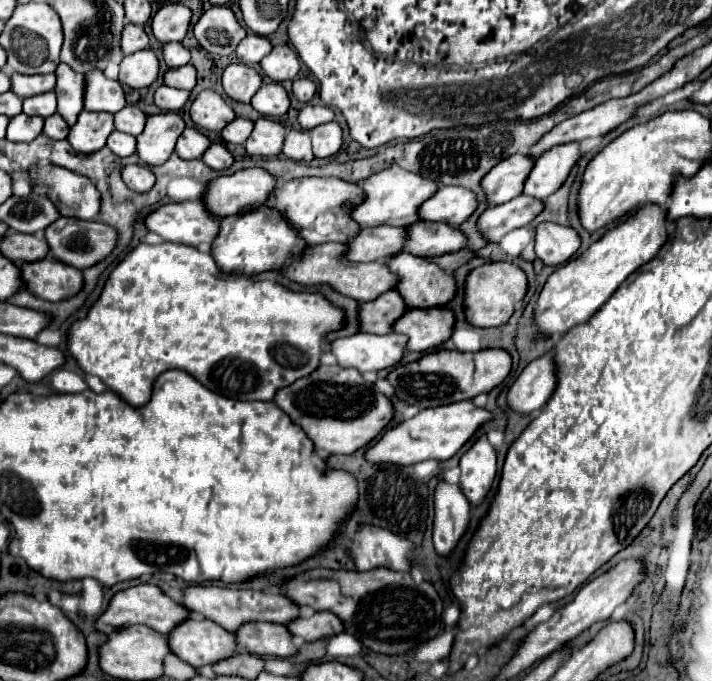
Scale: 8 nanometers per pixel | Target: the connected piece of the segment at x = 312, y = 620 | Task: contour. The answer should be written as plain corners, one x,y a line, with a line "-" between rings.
316,612
310,618
298,618
288,624
288,630
296,636
302,636
306,642
322,640
324,636
336,636
344,632
340,618
336,618
332,612

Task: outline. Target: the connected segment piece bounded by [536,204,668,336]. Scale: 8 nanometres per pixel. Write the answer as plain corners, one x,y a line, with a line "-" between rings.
644,204
628,218
610,228
598,242
594,242
584,254
560,266
544,284
538,298
536,322
542,336
564,334
576,324
586,322
596,314
614,290
640,266
648,264
668,240
666,208
656,204

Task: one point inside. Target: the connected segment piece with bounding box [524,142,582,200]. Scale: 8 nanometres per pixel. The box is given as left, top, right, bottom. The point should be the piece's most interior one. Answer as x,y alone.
552,168

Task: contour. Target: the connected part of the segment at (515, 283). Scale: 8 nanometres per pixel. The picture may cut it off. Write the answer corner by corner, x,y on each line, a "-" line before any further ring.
486,262
474,268
466,278
466,318
480,328
502,326
510,320
516,306
528,292
526,272
512,262

